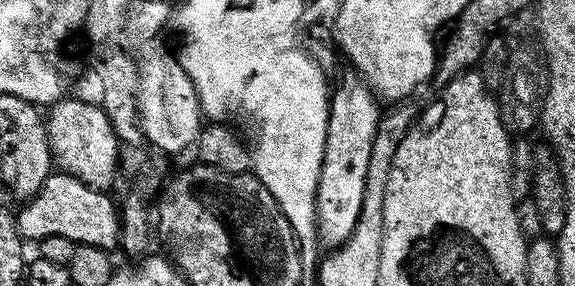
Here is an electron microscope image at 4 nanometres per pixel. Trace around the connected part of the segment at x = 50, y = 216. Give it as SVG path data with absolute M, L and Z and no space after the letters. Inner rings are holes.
M52 174L39 193L20 207L23 209L18 209L19 235L27 242L60 236L63 240L71 240L72 245L114 249L114 244L116 247L121 240L121 212L107 195L106 191L91 188L75 176Z

